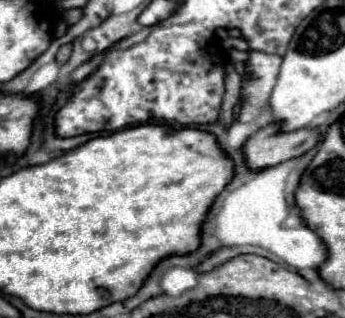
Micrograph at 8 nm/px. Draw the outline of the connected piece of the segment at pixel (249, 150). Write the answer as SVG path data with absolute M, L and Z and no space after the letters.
M267 125L255 131L243 143L245 165L251 171L269 169L303 155L305 151L315 147L317 141L319 135L313 129L297 129L295 133L275 133L275 125Z

